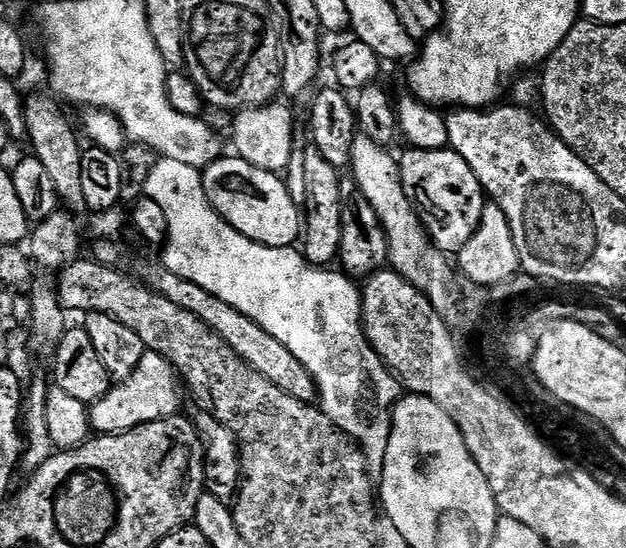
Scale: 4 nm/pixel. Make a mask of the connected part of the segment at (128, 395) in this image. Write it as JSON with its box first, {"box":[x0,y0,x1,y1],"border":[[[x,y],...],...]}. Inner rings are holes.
{"box":[90,350,181,435],"border":[[[147,350],[131,378],[112,385],[111,391],[101,396],[101,400],[90,403],[92,431],[96,435],[124,434],[162,418],[176,417],[180,413],[179,386],[181,387],[181,379],[175,373],[175,367],[157,352]]]}

